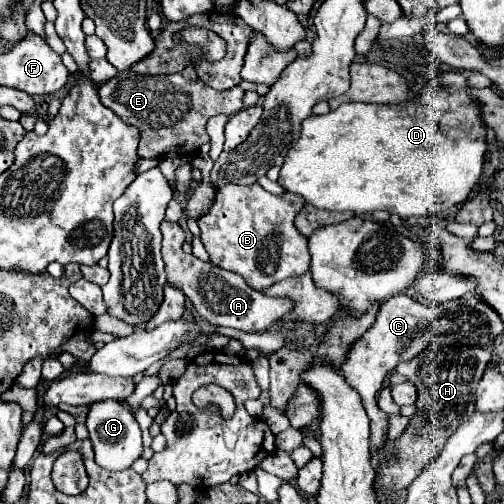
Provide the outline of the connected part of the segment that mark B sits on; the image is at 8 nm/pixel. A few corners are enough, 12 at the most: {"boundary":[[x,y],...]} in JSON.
{"boundary":[[219,187],[197,221],[211,263],[263,291],[307,273],[305,201]]}

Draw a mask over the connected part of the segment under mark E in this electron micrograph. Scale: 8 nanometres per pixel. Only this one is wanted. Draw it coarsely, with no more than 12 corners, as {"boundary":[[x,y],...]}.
{"boundary":[[193,67],[123,71],[99,97],[139,127],[137,155],[189,155],[213,115],[243,109],[237,85],[215,91]]}

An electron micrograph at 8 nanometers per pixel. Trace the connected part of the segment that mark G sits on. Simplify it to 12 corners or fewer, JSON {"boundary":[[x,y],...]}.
{"boundary":[[113,399],[89,407],[95,461],[111,471],[141,457],[141,429]]}

